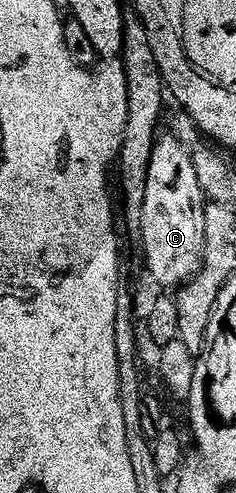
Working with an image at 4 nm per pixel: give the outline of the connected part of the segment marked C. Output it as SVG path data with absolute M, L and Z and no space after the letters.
M165 134L155 139L153 156L149 164L149 180L145 190L145 208L141 214L141 228L138 233L143 237L143 254L147 257L147 270L151 273L152 280L159 286L182 288L203 266L205 212L209 202L201 188L201 180L197 180L197 168L191 158L189 146L179 138Z

